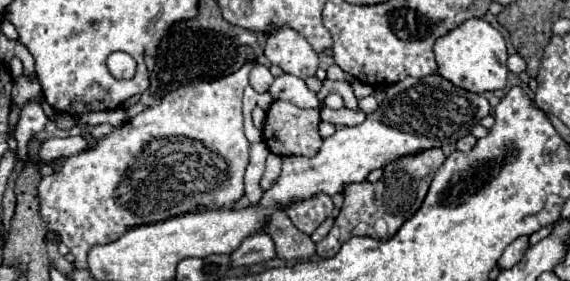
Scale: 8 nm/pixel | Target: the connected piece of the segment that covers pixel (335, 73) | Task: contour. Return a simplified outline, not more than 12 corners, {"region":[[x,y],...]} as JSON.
{"region":[[334,64],[326,71],[329,80],[349,81],[355,79]]}

